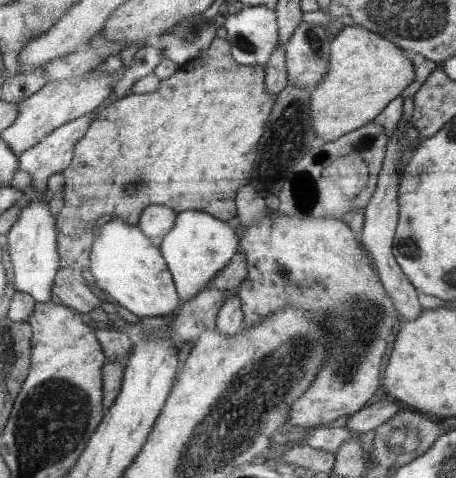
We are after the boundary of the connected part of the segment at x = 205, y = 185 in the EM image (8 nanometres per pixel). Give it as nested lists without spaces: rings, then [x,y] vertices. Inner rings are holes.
[[[219,33],[217,37],[211,42],[211,45],[200,55],[200,58],[194,64],[187,64],[179,66],[175,73],[168,79],[160,81],[157,91],[145,94],[129,94],[124,98],[121,98],[115,103],[111,103],[108,107],[96,110],[91,123],[91,127],[87,129],[85,136],[81,137],[77,143],[75,143],[74,155],[69,166],[62,171],[64,177],[64,189],[65,189],[65,201],[64,206],[58,213],[56,218],[56,232],[58,233],[58,239],[63,239],[69,243],[73,243],[73,251],[77,251],[79,247],[83,247],[83,229],[87,231],[85,235],[85,241],[87,241],[87,249],[92,247],[94,242],[94,230],[97,225],[97,219],[99,216],[110,215],[112,217],[119,217],[123,221],[129,223],[129,225],[137,225],[139,215],[149,205],[149,203],[159,203],[159,205],[167,205],[167,207],[175,207],[175,213],[179,213],[185,210],[199,210],[207,212],[209,215],[215,216],[217,219],[226,222],[228,219],[233,219],[236,216],[236,202],[235,197],[239,188],[250,184],[250,175],[253,172],[254,161],[257,157],[257,147],[264,135],[265,127],[267,127],[267,121],[276,100],[276,95],[268,93],[264,84],[265,77],[265,65],[245,65],[237,63],[233,56],[230,54],[230,44],[226,40],[222,33]],[[81,205],[85,207],[87,205],[87,213],[81,213]]]

